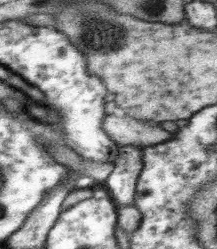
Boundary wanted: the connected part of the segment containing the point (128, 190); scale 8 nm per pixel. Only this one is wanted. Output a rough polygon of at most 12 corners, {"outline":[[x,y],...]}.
{"outline":[[124,146],[103,181],[117,205],[134,205],[143,147]]}

